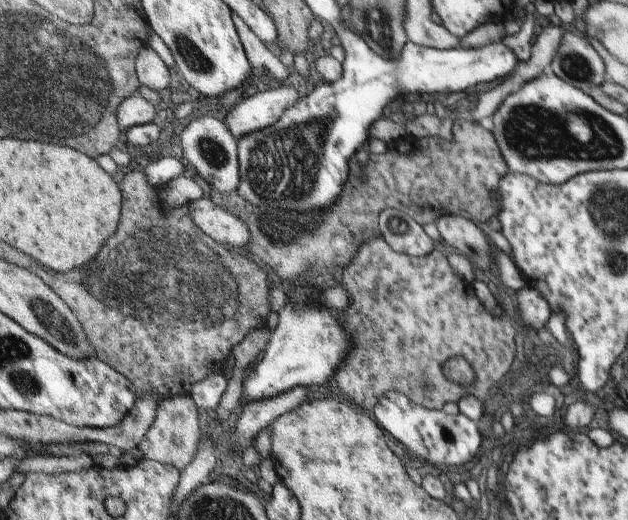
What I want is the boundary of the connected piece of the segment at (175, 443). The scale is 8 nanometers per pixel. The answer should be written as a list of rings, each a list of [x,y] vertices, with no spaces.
[[[190,395],[172,397],[159,410],[159,417],[150,426],[145,438],[139,443],[138,449],[145,458],[154,459],[160,463],[170,464],[178,471],[182,471],[190,462],[194,461],[195,448],[202,438],[202,418],[198,416],[198,406]]]

